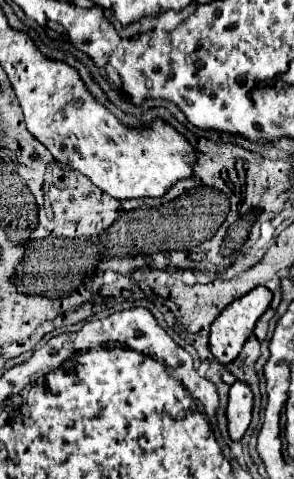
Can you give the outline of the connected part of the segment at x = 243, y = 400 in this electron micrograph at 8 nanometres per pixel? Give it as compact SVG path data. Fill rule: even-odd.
M236 380L230 388L228 398L228 430L232 440L240 440L244 432L250 426L252 420L252 406L254 406L254 394L252 388L248 388L246 382Z

